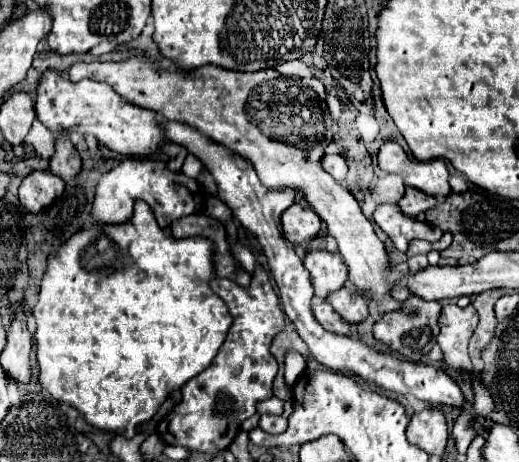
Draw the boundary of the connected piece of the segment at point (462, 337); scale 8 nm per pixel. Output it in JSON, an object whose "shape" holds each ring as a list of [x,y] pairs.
{"shape":[[[445,305],[439,317],[441,333],[437,337],[437,343],[443,351],[445,363],[453,369],[465,369],[473,371],[471,359],[467,355],[467,343],[477,325],[477,311],[467,305],[465,309],[457,305]]]}

